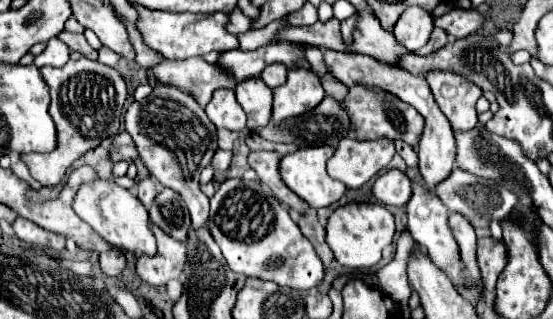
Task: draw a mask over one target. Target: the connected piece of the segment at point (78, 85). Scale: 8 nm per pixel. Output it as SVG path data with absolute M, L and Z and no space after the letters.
M85 56L75 62L69 60L63 68L47 70L51 70L51 74L43 72L43 78L51 90L51 118L57 126L57 148L45 154L21 154L21 160L27 164L35 180L43 186L55 186L63 180L67 168L79 156L91 148L97 148L103 138L111 138L119 132L119 118L127 100L127 84L115 68L93 62Z

